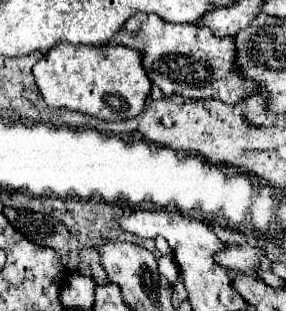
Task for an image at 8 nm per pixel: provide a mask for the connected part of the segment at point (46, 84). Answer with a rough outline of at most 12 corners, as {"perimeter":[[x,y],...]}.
{"perimeter":[[56,44],[32,68],[44,102],[134,118],[150,94],[128,46]]}

